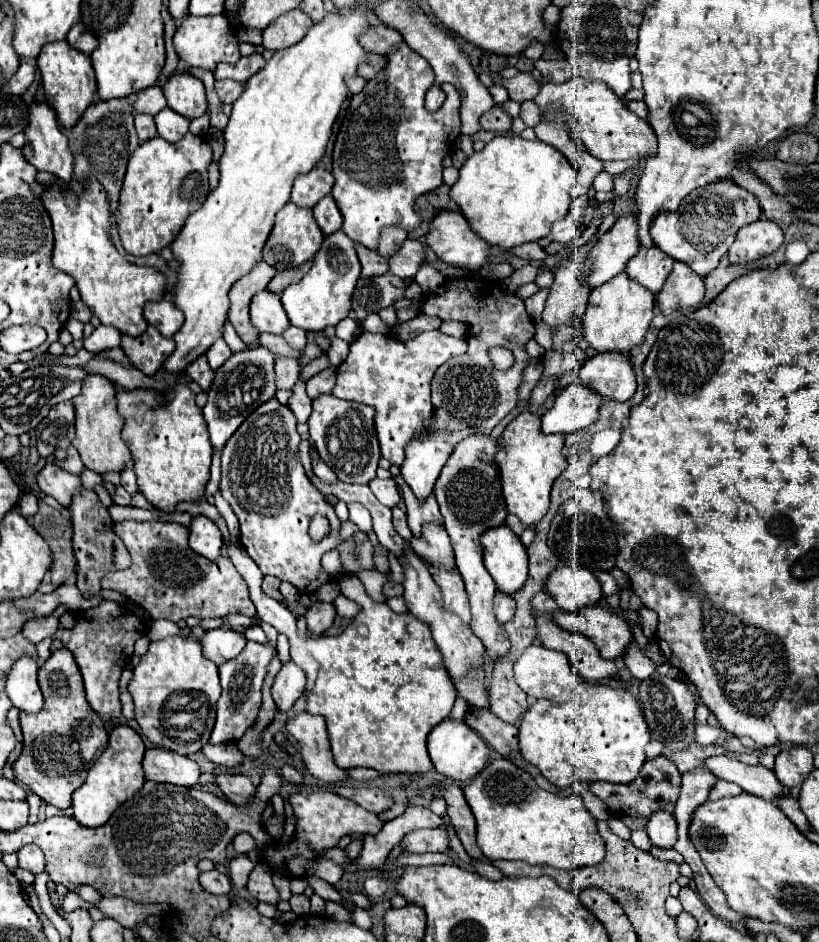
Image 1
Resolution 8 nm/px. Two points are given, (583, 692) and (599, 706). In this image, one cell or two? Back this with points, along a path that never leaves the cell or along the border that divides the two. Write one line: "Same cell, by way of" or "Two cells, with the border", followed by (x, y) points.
Same cell, by way of (594, 698)

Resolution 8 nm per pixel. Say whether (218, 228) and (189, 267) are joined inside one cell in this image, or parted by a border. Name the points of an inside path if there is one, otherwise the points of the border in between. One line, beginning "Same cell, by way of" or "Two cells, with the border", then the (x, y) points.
Same cell, by way of (205, 250)

